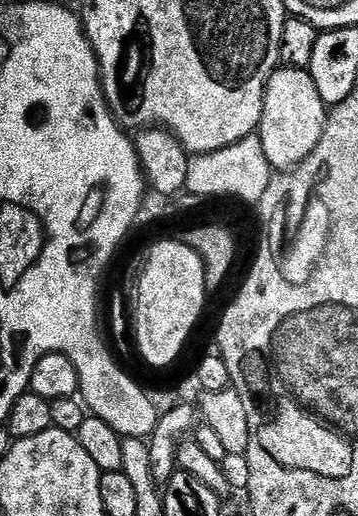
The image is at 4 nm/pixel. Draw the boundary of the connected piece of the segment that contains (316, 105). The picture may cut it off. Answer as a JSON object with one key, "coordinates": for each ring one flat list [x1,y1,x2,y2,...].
{"coordinates":[[276,69,267,84,263,114,257,130,261,147,265,147,265,159,269,159,272,170,294,170,302,166,321,143,328,116,329,106,321,99,317,83,313,83,307,69]]}

